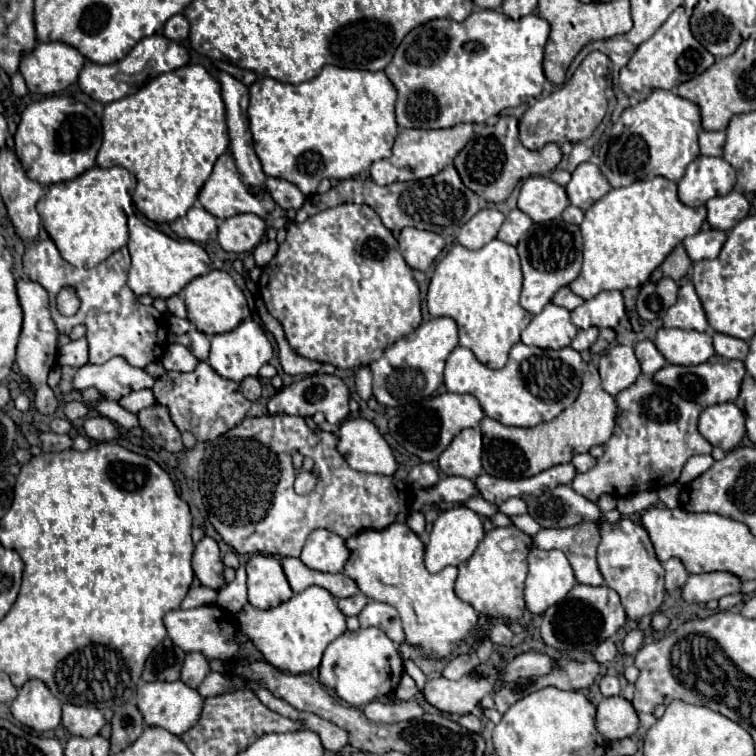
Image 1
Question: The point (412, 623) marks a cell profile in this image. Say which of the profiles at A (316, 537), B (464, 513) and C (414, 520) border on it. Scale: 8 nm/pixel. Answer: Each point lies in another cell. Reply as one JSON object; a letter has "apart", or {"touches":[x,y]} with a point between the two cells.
{"A":{"touches":[349,554]},"B":{"touches":[427,568]},"C":{"touches":[413,530]}}

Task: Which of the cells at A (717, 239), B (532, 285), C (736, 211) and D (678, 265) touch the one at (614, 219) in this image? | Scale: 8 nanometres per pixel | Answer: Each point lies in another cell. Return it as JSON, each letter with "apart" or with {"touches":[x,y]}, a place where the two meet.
{"A":{"touches":[691,235]},"B":{"touches":[582,257]},"C":{"touches":[706,214]},"D":{"touches":[667,256]}}

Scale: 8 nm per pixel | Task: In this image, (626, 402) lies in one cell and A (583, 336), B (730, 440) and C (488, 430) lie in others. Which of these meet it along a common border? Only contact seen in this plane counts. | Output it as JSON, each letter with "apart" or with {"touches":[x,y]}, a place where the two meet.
{"A":"apart","B":{"touches":[700,432]},"C":{"touches":[614,422]}}

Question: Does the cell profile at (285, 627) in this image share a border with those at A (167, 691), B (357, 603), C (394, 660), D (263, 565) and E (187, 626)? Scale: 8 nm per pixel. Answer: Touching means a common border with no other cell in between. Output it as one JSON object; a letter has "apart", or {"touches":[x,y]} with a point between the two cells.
{"A":"apart","B":{"touches":[339,609]},"C":{"touches":[327,646]},"D":{"touches":[270,606]},"E":{"touches":[234,624]}}

